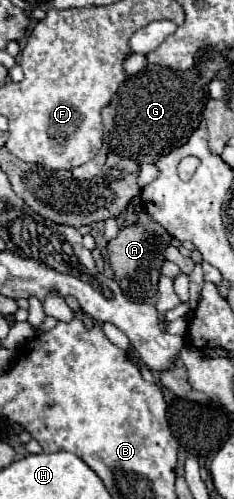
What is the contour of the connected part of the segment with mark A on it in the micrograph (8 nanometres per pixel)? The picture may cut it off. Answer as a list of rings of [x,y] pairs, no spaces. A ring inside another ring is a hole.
[[[146,211],[138,215],[138,221],[134,225],[124,227],[118,237],[108,243],[108,259],[114,271],[114,279],[128,301],[150,301],[150,297],[154,297],[158,289],[160,267],[164,263],[162,249],[166,245],[170,245],[170,235]]]

